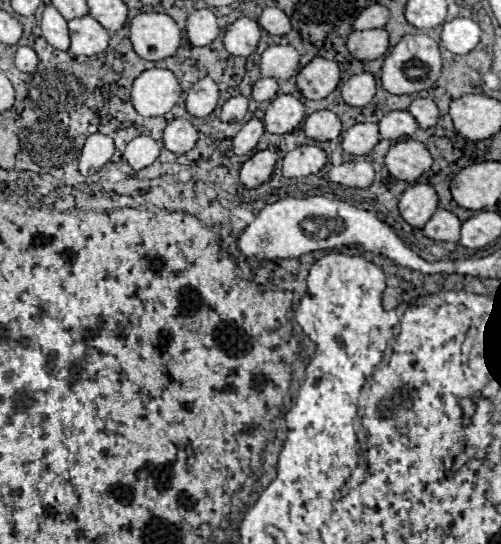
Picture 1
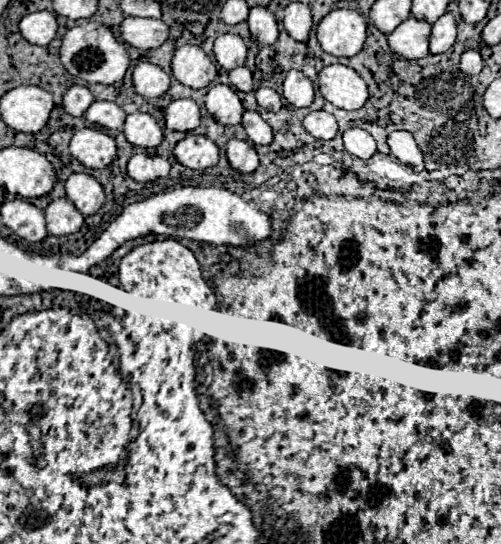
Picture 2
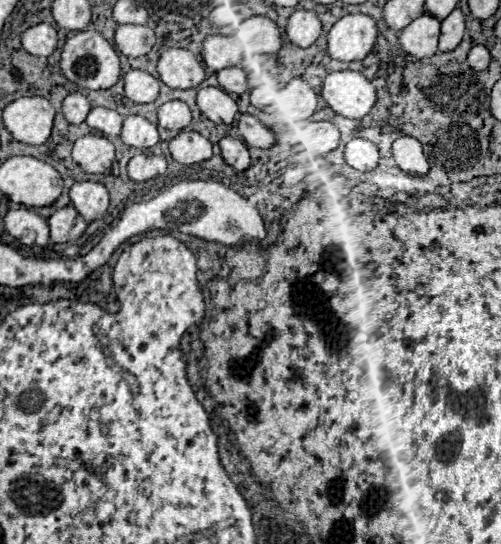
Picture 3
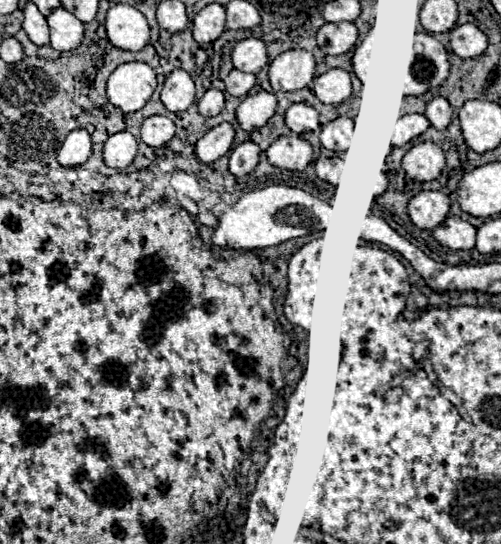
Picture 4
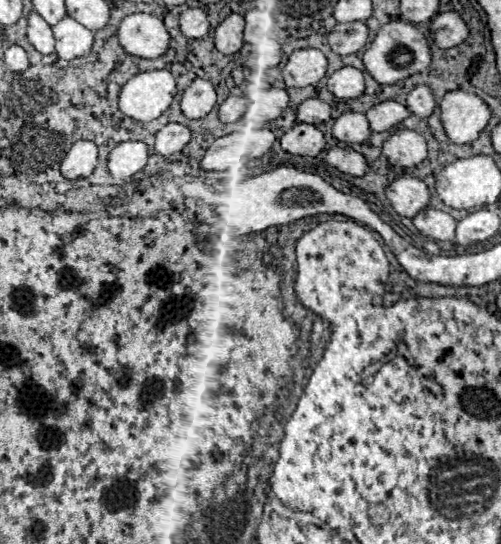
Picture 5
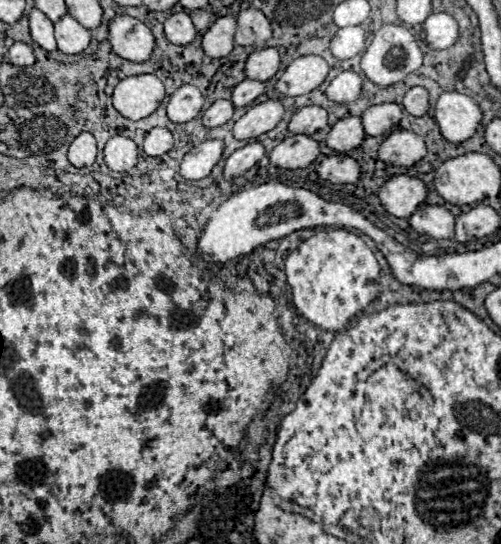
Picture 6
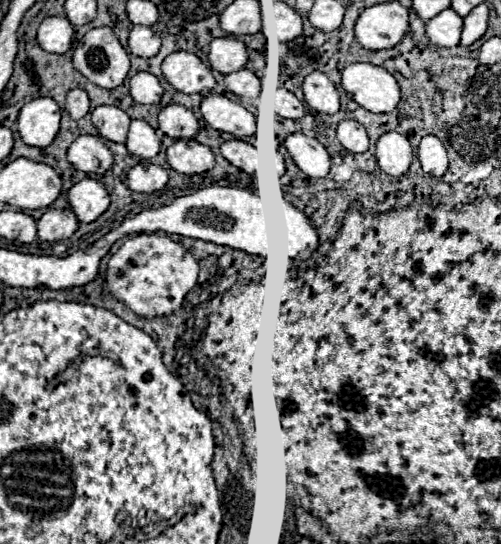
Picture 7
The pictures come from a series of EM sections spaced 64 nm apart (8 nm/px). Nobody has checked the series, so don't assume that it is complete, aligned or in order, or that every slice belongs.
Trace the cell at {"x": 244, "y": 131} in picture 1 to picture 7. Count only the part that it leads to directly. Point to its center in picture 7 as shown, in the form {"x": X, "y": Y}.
{"x": 311, "y": 158}

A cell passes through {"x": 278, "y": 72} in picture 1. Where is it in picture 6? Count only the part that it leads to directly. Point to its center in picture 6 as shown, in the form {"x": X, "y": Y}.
{"x": 263, "y": 65}

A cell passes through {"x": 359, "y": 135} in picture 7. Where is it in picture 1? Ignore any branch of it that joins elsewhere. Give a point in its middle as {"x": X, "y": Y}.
{"x": 180, "y": 136}

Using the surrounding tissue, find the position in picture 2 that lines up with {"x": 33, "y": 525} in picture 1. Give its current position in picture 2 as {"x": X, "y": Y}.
{"x": 459, "y": 532}

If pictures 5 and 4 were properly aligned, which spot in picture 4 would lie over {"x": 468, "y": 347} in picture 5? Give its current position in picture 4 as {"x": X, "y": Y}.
{"x": 491, "y": 359}

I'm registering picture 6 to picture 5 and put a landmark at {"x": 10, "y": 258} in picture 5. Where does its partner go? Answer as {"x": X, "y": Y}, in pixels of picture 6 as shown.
{"x": 16, "y": 240}

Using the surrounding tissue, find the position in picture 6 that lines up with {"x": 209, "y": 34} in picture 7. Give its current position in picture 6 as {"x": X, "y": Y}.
{"x": 277, "y": 41}

